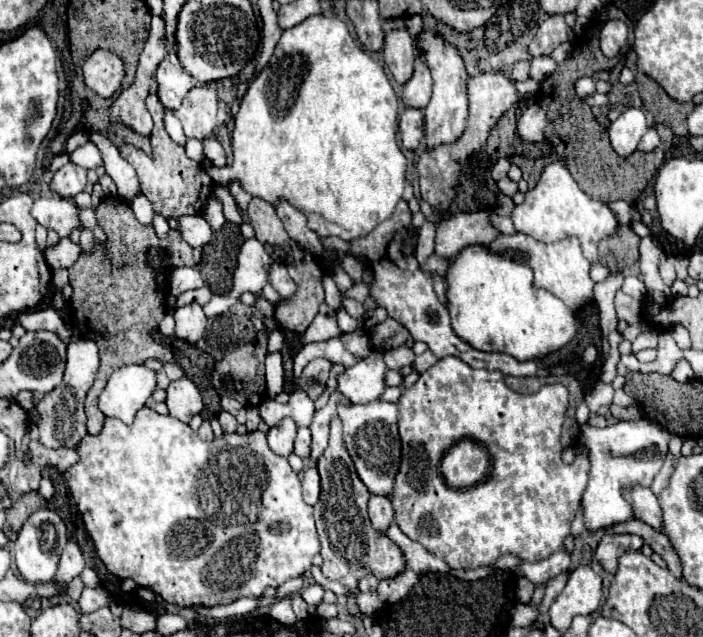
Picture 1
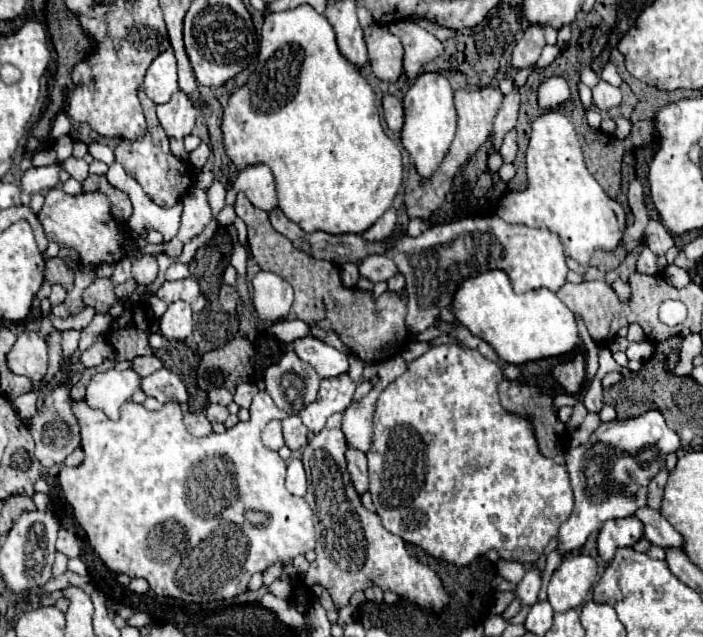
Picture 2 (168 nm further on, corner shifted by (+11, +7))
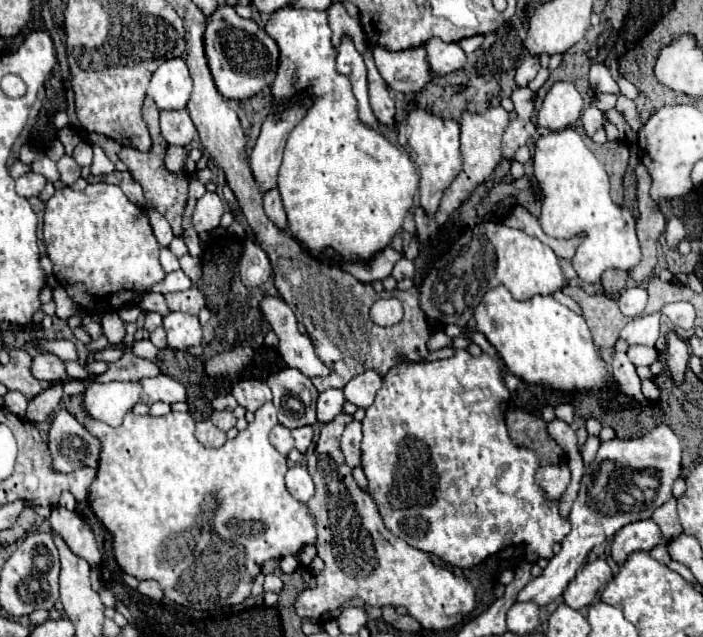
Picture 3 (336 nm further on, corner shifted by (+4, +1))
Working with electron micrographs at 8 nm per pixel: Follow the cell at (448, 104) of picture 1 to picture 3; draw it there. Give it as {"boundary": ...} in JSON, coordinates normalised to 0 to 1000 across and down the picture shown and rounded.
{"boundary":[[[586,171],[566,196],[566,224],[586,240],[583,250],[592,256],[597,268],[597,322],[609,338],[617,338],[623,319],[629,312],[632,297],[643,287],[657,262],[654,250],[654,196],[646,187],[623,184],[606,171]]]}

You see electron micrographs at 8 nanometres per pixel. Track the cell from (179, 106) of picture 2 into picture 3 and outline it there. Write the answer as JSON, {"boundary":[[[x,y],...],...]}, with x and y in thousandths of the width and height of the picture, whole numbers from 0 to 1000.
{"boundary":[[[265,171],[228,174],[228,203],[230,203],[230,215],[242,228],[267,231],[279,212],[279,199]]]}

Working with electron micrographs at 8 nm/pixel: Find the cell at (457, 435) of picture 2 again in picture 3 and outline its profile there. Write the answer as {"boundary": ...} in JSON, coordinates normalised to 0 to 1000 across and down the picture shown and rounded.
{"boundary":[[[651,548],[643,560],[637,564],[626,564],[626,567],[615,567],[615,570],[589,570],[589,567],[575,567],[569,573],[563,573],[560,579],[555,579],[546,592],[543,611],[538,614],[532,633],[521,642],[521,655],[515,661],[515,736],[518,746],[523,752],[523,771],[532,783],[532,790],[538,793],[538,802],[546,815],[546,824],[569,846],[575,846],[580,856],[623,871],[629,881],[646,887],[646,890],[671,890],[680,887],[683,881],[688,881],[691,874],[708,868],[711,862],[723,859],[723,856],[745,856],[748,865],[748,878],[754,884],[762,884],[765,878],[782,878],[788,871],[788,856],[799,852],[799,846],[808,840],[811,818],[808,812],[799,812],[794,802],[794,786],[782,786],[777,783],[774,771],[768,768],[768,761],[762,758],[762,739],[768,733],[768,724],[762,717],[762,711],[751,702],[737,702],[728,695],[720,664],[717,664],[717,648],[723,642],[723,611],[717,604],[714,595],[714,579],[711,570],[697,560],[694,554],[683,554],[680,560],[669,557],[660,548]]]}

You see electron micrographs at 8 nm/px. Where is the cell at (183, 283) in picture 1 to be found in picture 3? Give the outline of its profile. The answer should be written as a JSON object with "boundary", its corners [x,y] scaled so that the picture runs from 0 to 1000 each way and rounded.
{"boundary":[[[253,422],[248,429],[239,429],[236,438],[228,441],[225,447],[219,447],[213,457],[220,460],[245,460],[245,457],[262,457],[262,454],[270,454],[270,451],[273,451],[270,435],[259,422]]]}

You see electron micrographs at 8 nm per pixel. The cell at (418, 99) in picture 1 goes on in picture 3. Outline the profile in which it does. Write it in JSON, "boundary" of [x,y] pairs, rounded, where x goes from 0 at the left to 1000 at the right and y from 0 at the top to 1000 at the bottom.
{"boundary":[[[617,58],[603,68],[606,93],[612,99],[612,111],[617,118],[634,118],[654,108],[663,96],[660,80],[649,68],[632,68],[629,61]]]}

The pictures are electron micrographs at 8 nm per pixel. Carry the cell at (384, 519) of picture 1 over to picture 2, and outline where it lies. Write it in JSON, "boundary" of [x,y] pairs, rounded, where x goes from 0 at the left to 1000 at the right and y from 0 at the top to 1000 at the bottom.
{"boundary":[[[494,702],[494,739],[499,746],[499,755],[508,768],[508,774],[519,774],[525,768],[525,755],[522,755],[522,724],[519,724],[519,711],[502,702]]]}

